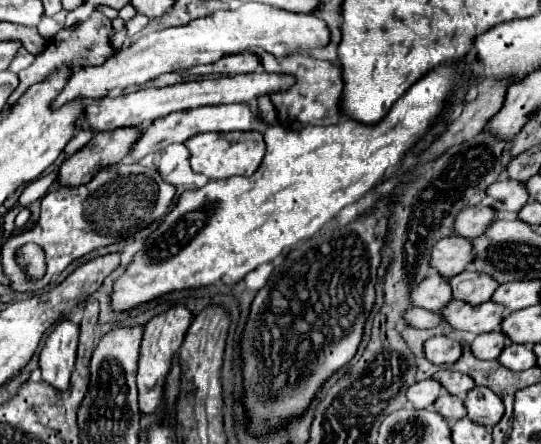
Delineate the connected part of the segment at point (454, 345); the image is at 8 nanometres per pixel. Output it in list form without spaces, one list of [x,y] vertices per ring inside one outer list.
[[[436,336],[424,344],[424,354],[434,364],[452,366],[462,356],[462,344],[448,336]]]

